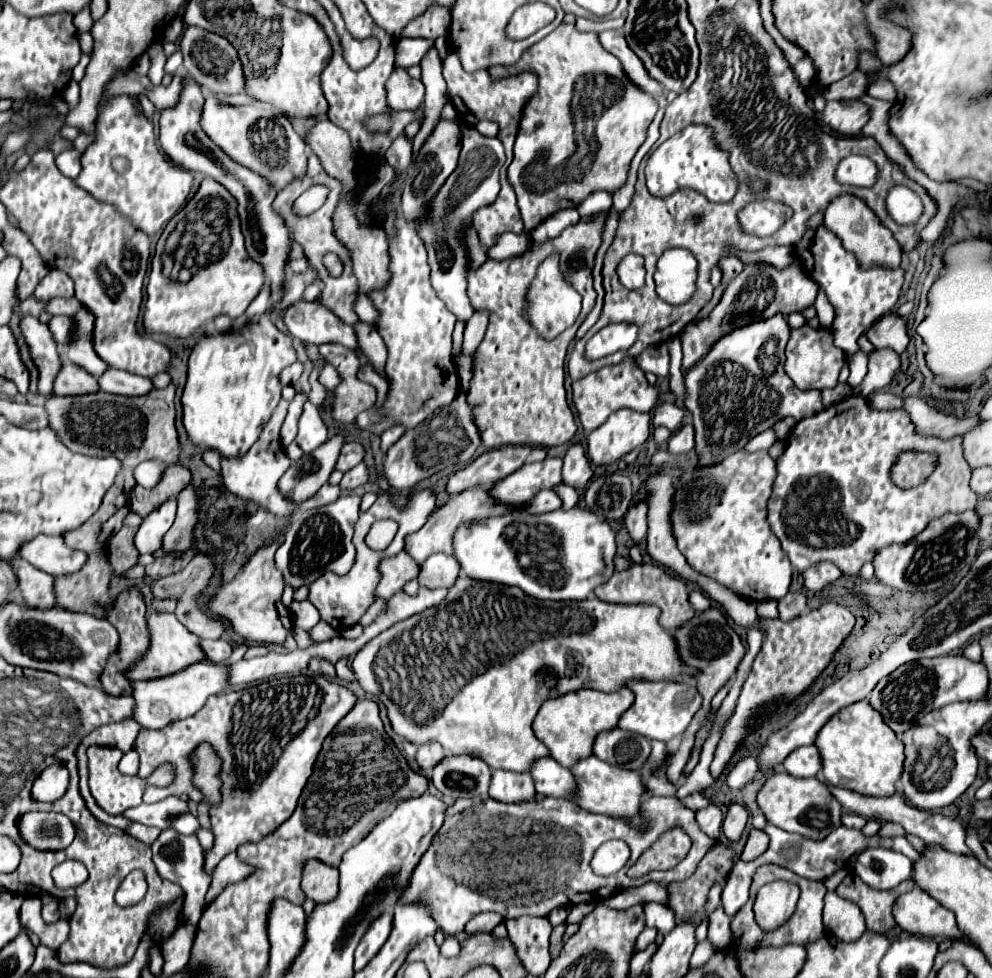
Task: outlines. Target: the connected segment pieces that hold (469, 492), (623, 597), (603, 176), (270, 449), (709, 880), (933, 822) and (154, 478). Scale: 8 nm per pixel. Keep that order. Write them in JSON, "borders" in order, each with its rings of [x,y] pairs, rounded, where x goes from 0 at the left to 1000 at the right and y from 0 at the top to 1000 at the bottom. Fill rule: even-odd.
{"borders":[[[[480,498],[480,500],[470,500],[468,504],[462,504],[458,508],[454,508],[454,512],[446,518],[442,518],[429,533],[429,537],[419,543],[419,545],[413,545],[409,549],[409,559],[407,563],[421,576],[425,578],[433,567],[438,565],[450,565],[450,567],[458,567],[458,545],[460,541],[470,535],[470,533],[484,533],[484,531],[492,531],[492,529],[502,529],[502,527],[512,527],[516,525],[516,516],[504,512],[504,510],[498,510],[498,506],[494,504],[492,498]]],[[[639,576],[635,582],[617,588],[617,592],[613,592],[613,596],[607,596],[605,600],[601,600],[599,606],[605,615],[611,615],[611,617],[651,617],[651,619],[665,621],[665,625],[667,625],[665,637],[673,645],[685,643],[690,637],[694,637],[700,631],[700,623],[694,617],[692,594],[685,590],[673,588],[669,582],[665,582],[663,578],[657,578],[657,576],[649,576],[649,578]]],[[[571,24],[528,52],[522,64],[498,66],[494,77],[510,79],[524,73],[538,73],[544,79],[544,93],[528,109],[518,146],[518,165],[512,171],[512,185],[522,199],[528,234],[534,238],[560,216],[583,212],[601,195],[619,197],[631,187],[635,167],[651,144],[653,130],[663,116],[663,105],[631,79],[623,58],[607,48],[601,34],[587,34]],[[589,107],[597,107],[603,152],[599,167],[591,175],[577,177],[573,171],[575,161],[583,154],[583,144],[587,142],[581,120],[583,113],[589,113]]],[[[282,410],[280,416],[276,418],[272,430],[266,435],[260,451],[252,457],[252,461],[246,465],[246,467],[238,467],[238,469],[230,469],[230,467],[224,467],[222,469],[222,475],[224,475],[224,488],[226,488],[226,496],[230,498],[230,502],[234,502],[236,506],[242,506],[244,510],[250,510],[250,512],[258,512],[262,516],[266,516],[270,522],[274,522],[276,527],[280,529],[290,529],[294,525],[300,525],[304,520],[315,520],[315,518],[325,518],[325,516],[331,516],[335,512],[339,512],[343,508],[343,498],[341,496],[333,496],[329,494],[317,508],[313,508],[310,512],[306,514],[292,514],[282,502],[280,502],[280,492],[284,488],[284,484],[288,482],[288,478],[292,475],[292,469],[290,465],[286,463],[286,457],[282,453],[282,437],[286,433],[286,426],[288,426],[288,418],[290,418],[290,410]]],[[[722,860],[722,864],[708,876],[702,891],[694,899],[679,901],[679,903],[671,905],[671,911],[673,911],[671,927],[675,927],[679,931],[679,938],[683,942],[696,942],[696,940],[700,940],[700,936],[704,931],[710,929],[710,923],[714,919],[714,911],[718,909],[718,905],[720,903],[730,903],[734,899],[738,887],[740,887],[740,874],[742,874],[742,870],[734,860]]],[[[837,805],[839,813],[843,813],[843,817],[849,821],[851,827],[859,827],[859,831],[865,831],[869,835],[875,835],[875,837],[883,837],[883,839],[897,839],[897,842],[907,842],[911,846],[913,852],[919,852],[923,856],[927,856],[933,864],[944,864],[944,866],[950,866],[952,870],[958,870],[958,872],[970,872],[970,874],[982,874],[978,870],[978,866],[972,862],[972,844],[964,837],[956,837],[948,831],[940,831],[940,829],[931,829],[931,827],[923,827],[919,825],[913,815],[909,813],[897,813],[897,815],[891,815],[891,817],[879,817],[879,815],[869,815],[869,813],[863,813],[861,809],[855,809],[855,807],[847,807],[847,805]]],[[[145,471],[137,478],[137,492],[147,500],[155,500],[155,496],[159,496],[159,490],[165,486],[165,482],[167,482],[167,473]]]]}

